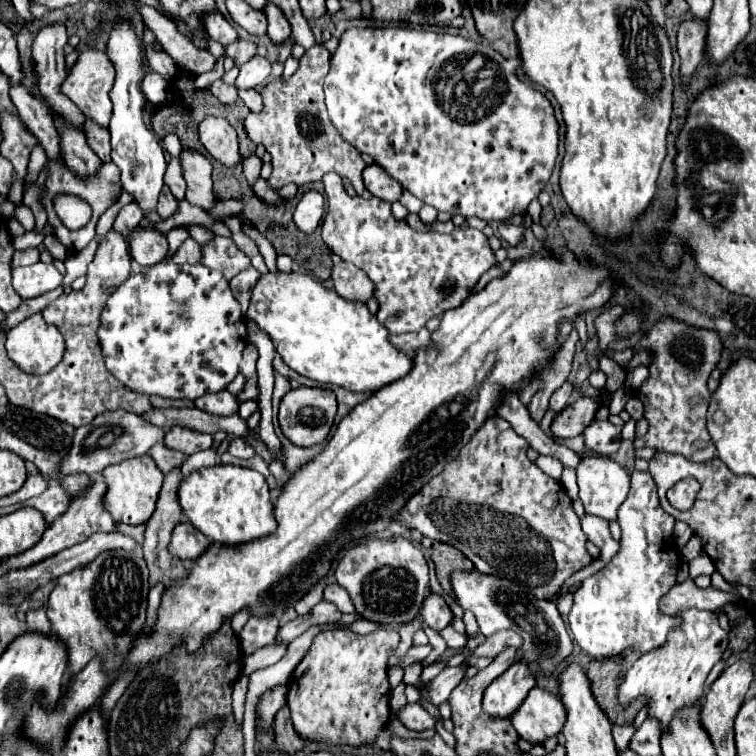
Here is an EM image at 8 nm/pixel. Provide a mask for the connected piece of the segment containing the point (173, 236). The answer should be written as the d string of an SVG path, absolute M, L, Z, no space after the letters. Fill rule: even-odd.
M174 227L172 231L168 231L166 233L166 237L168 237L168 243L170 243L170 249L168 249L168 255L166 255L166 259L164 261L170 261L172 259L172 255L178 251L178 247L189 238L189 233L187 233L186 229L182 229L182 227Z

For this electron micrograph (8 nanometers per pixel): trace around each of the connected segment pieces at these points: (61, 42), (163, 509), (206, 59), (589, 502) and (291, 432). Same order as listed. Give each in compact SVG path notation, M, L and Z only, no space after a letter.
M64 23L44 25L44 27L36 33L36 37L34 37L34 43L32 43L32 57L34 57L34 61L36 61L36 71L38 71L38 75L40 75L38 89L40 89L40 93L48 99L52 111L54 111L58 117L62 117L64 121L68 121L68 123L72 123L74 127L82 129L86 117L84 117L82 111L80 111L76 105L72 105L72 101L70 101L68 97L64 97L62 91L60 91L60 85L62 85L64 77L66 77L66 63L64 63L64 51L62 51L66 43L68 43L68 33L66 33L66 25L64 25Z
M180 467L172 469L172 473L168 473L168 475L164 477L164 485L162 485L162 491L160 491L160 495L158 495L156 511L152 513L150 521L146 523L142 549L144 549L146 565L148 565L148 569L150 569L150 583L152 583L152 585L154 585L154 583L158 583L158 581L162 581L164 585L170 585L170 583L174 583L176 579L180 579L180 577L184 577L184 575L186 575L186 567L184 567L184 563L182 563L178 557L174 557L174 555L170 555L170 553L168 553L170 533L172 533L172 529L174 529L174 527L180 523L180 519L182 519L182 511L180 511L178 495L176 495L180 481L182 481Z
M140 5L140 11L144 17L144 23L154 31L162 49L180 67L184 67L192 73L204 73L214 67L214 63L216 63L214 55L206 49L196 49L196 45L192 45L192 41L188 41L188 37L184 37L176 29L174 21L170 21L166 15L162 15L160 11L156 11L148 5Z
M600 455L580 457L576 475L586 513L614 521L618 505L628 497L630 475L614 459Z
M298 387L292 389L290 393L284 395L280 403L280 413L278 421L282 427L282 433L298 447L310 447L314 443L322 443L334 423L336 415L336 397L330 389L320 389L320 387Z

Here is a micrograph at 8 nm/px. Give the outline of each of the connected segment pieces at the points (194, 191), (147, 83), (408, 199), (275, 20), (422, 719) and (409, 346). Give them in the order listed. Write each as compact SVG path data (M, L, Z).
M182 149L180 161L184 169L184 179L188 183L186 199L192 205L198 205L210 211L216 205L216 195L212 191L212 179L210 179L210 173L212 173L210 161L204 155L190 149Z
M148 71L146 77L144 77L144 83L142 83L142 91L144 91L144 95L148 97L148 101L150 101L154 107L166 105L166 103L170 101L168 83L164 81L164 77L162 77L160 73Z
M404 191L404 195L402 195L400 203L402 203L410 213L418 213L418 211L422 209L422 205L424 205L418 197L414 197L414 195L412 195L412 193L408 193L408 191Z
M270 1L266 3L264 7L264 13L268 17L268 37L274 41L274 43L284 43L290 39L290 23L288 19L284 17L282 9L272 5Z
M408 703L406 707L402 707L398 711L398 719L406 729L412 731L426 731L426 729L434 729L434 717L418 703Z
M420 329L420 333L404 333L404 335L390 335L388 341L392 341L392 345L396 345L396 349L400 349L406 355L414 355L416 349L424 349L428 345L432 345L430 341L430 331L428 329Z

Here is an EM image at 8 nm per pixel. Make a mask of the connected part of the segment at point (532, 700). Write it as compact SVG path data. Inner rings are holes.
M534 687L510 719L522 739L540 743L560 733L566 721L566 709L554 693Z

